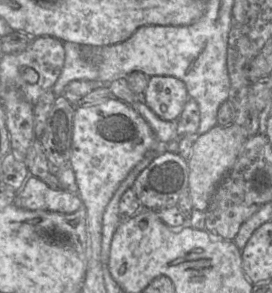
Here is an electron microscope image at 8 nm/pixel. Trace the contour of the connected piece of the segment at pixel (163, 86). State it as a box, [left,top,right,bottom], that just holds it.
[142,76,189,121]

